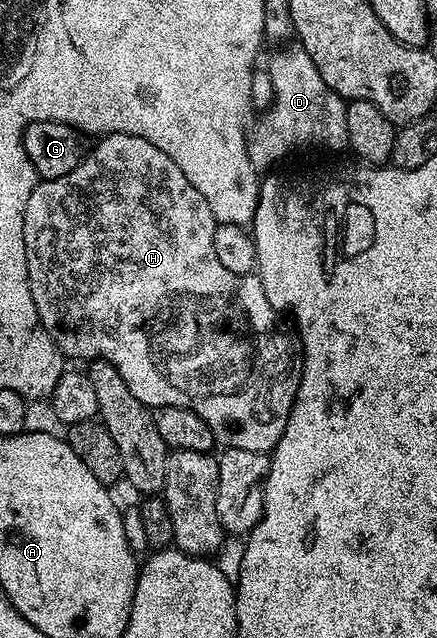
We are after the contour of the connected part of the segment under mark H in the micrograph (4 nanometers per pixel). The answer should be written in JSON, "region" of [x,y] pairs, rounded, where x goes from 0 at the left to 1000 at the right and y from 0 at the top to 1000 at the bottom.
{"region":[[[247,208],[229,213],[220,221],[227,223],[211,234],[206,229],[204,238],[192,245],[190,252],[176,255],[176,262],[167,262],[167,268],[158,268],[158,274],[140,274],[130,281],[112,281],[110,284],[92,282],[76,301],[66,306],[66,318],[57,318],[53,367],[57,368],[62,429],[66,431],[66,450],[76,462],[76,475],[85,481],[85,494],[89,495],[92,506],[98,508],[98,516],[126,533],[126,541],[135,547],[135,552],[144,555],[146,561],[183,560],[190,569],[206,569],[233,561],[233,564],[259,569],[259,575],[268,575],[268,582],[277,582],[277,594],[286,594],[295,613],[304,613],[304,619],[314,619],[314,625],[323,625],[327,635],[339,638],[362,638],[368,635],[423,638],[432,644],[460,650],[460,657],[469,657],[469,663],[478,663],[478,676],[487,676],[492,690],[503,699],[522,704],[618,712],[652,676],[657,658],[666,649],[666,639],[675,630],[675,621],[684,611],[684,589],[693,586],[693,556],[682,533],[668,524],[664,528],[652,517],[638,516],[636,506],[629,505],[634,486],[620,480],[616,469],[606,469],[606,450],[593,440],[590,433],[568,431],[563,434],[547,434],[533,425],[515,425],[515,418],[506,418],[506,406],[497,406],[497,393],[487,393],[487,368],[492,367],[497,342],[487,337],[487,331],[478,331],[478,318],[469,318],[469,306],[460,306],[460,299],[451,299],[451,293],[442,293],[442,287],[432,287],[432,281],[423,281],[423,268],[414,268],[414,262],[405,262],[405,255],[396,255],[396,249],[387,249],[387,243],[378,243],[378,237],[350,230],[350,224],[341,224],[314,212],[286,212],[284,208]]]}

